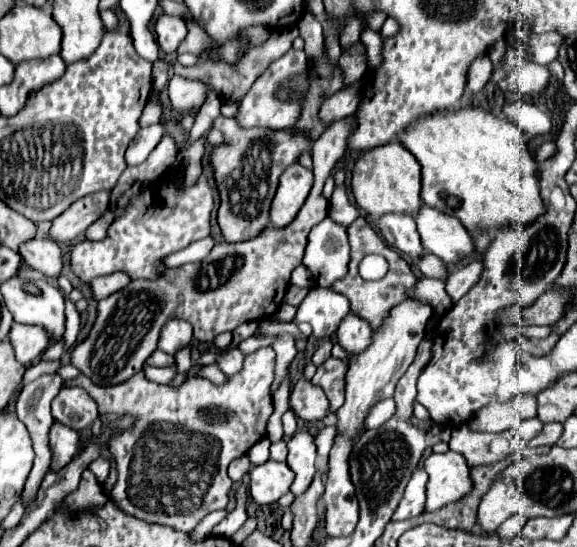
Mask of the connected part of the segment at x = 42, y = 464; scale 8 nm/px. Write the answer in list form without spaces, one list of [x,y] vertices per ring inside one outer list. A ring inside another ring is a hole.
[[[44,374],[44,376],[40,376],[34,382],[30,382],[30,384],[24,386],[24,390],[20,394],[20,400],[16,404],[18,418],[26,424],[26,428],[28,428],[28,432],[30,432],[30,437],[33,441],[35,452],[33,467],[22,492],[23,506],[25,509],[30,506],[30,503],[35,498],[40,483],[50,468],[51,452],[49,449],[48,432],[50,432],[50,424],[54,422],[54,418],[50,414],[50,404],[52,404],[52,398],[60,392],[60,388],[62,388],[62,378],[58,374]]]

